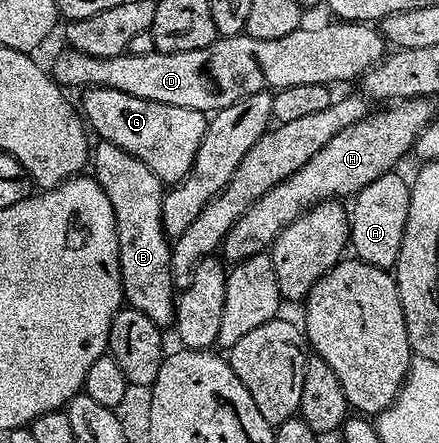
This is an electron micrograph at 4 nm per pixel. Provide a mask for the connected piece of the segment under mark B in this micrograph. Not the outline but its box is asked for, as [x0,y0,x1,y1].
[92,141,176,328]

